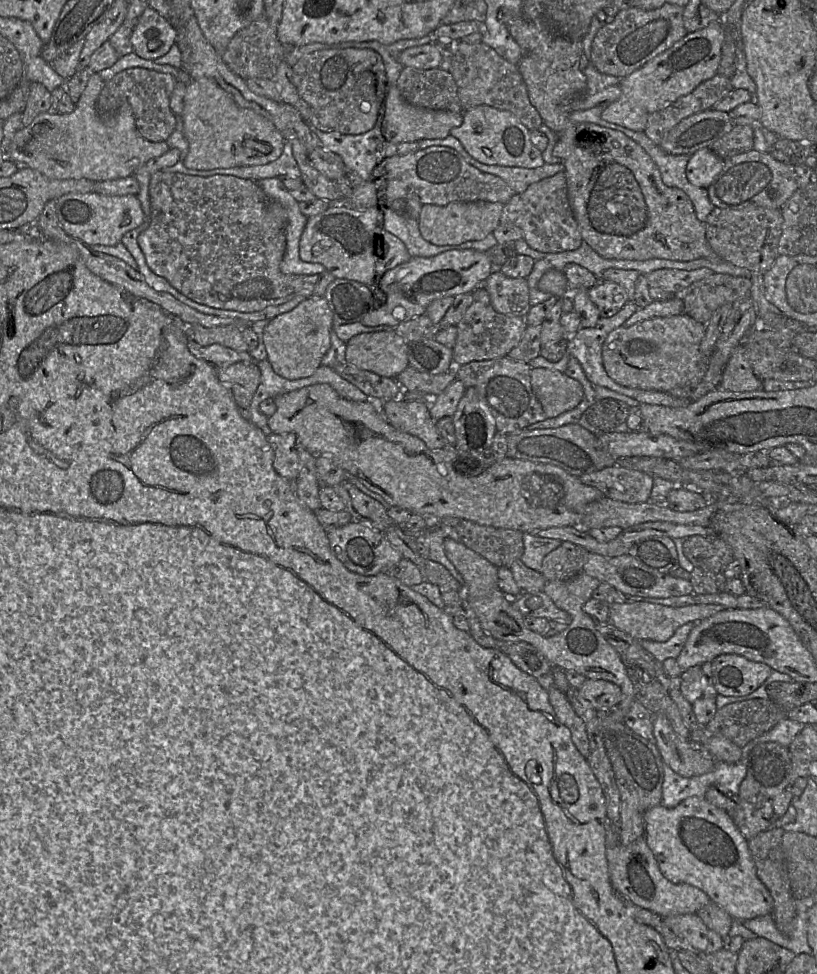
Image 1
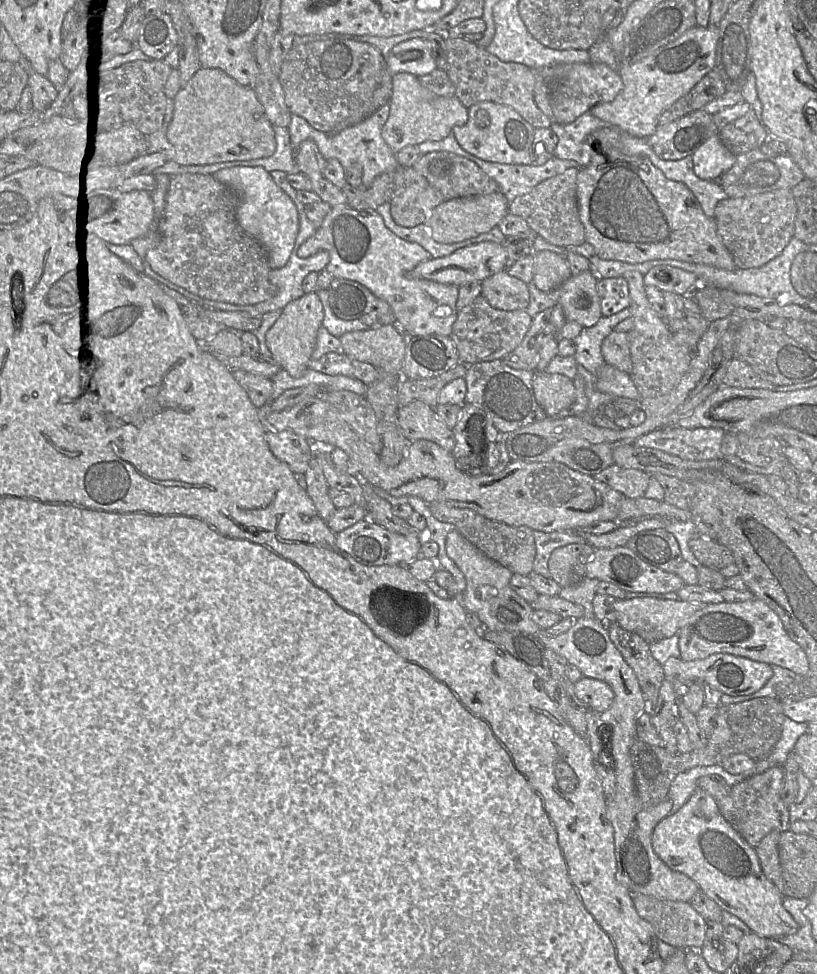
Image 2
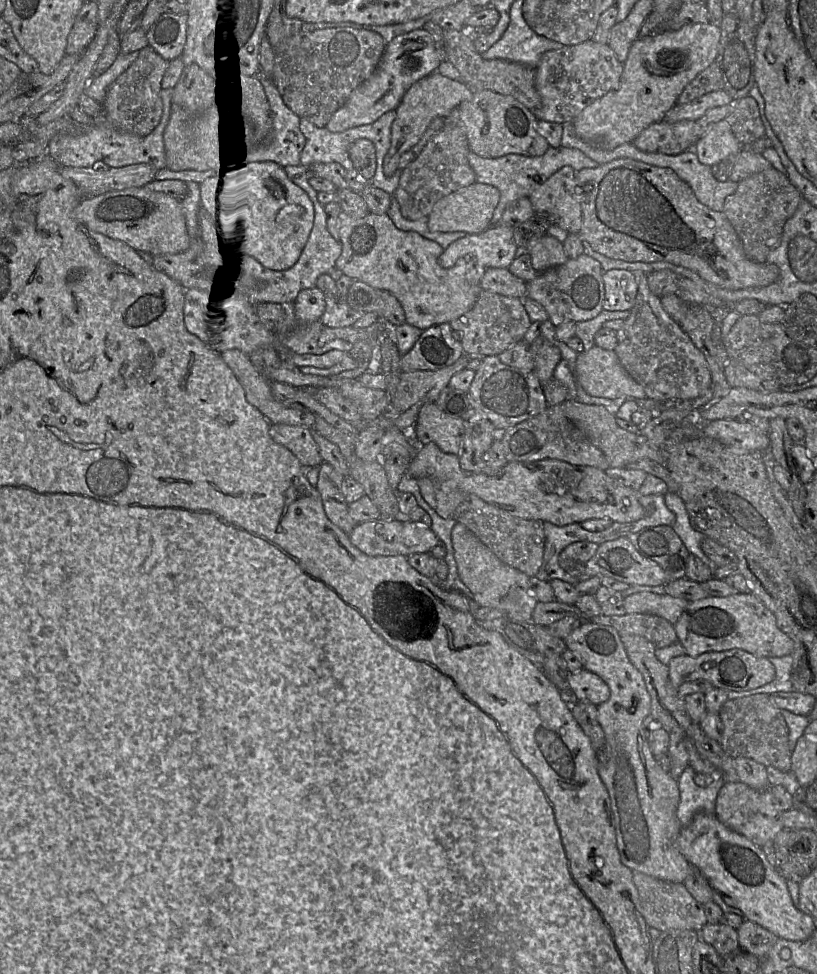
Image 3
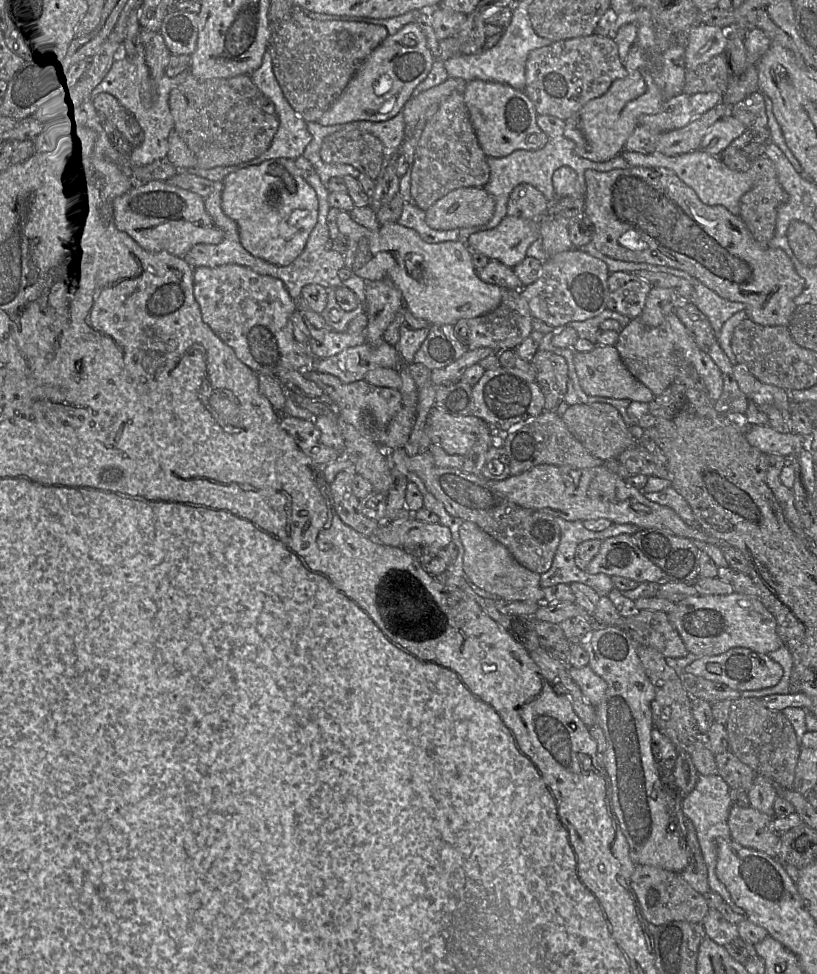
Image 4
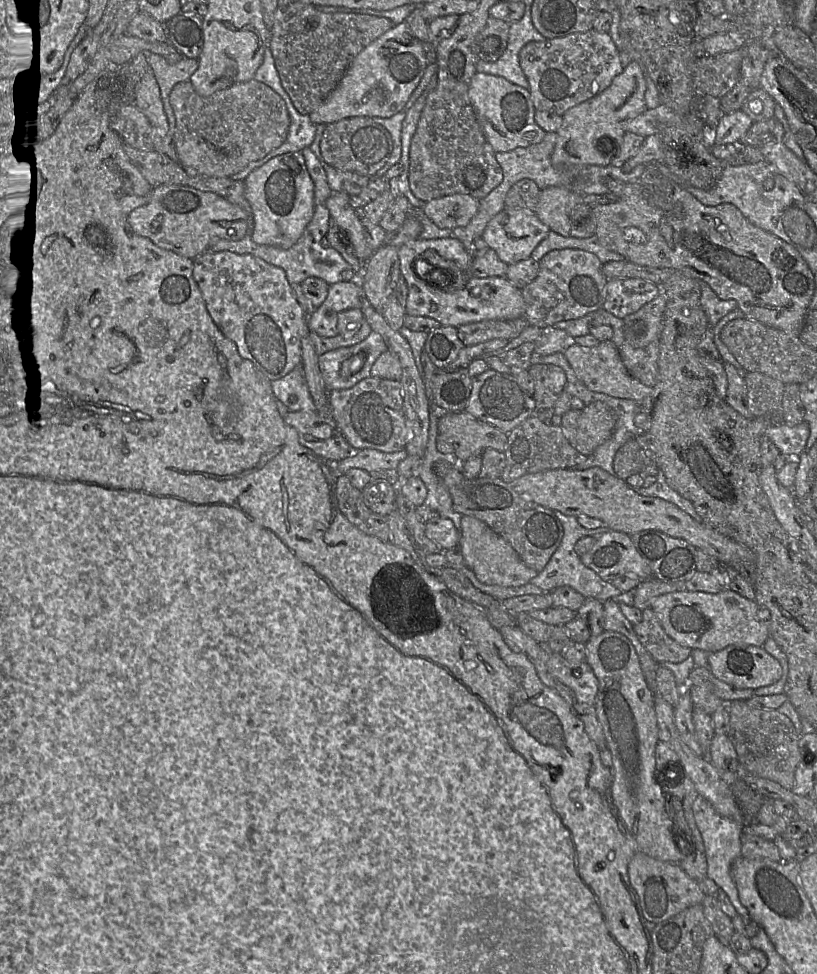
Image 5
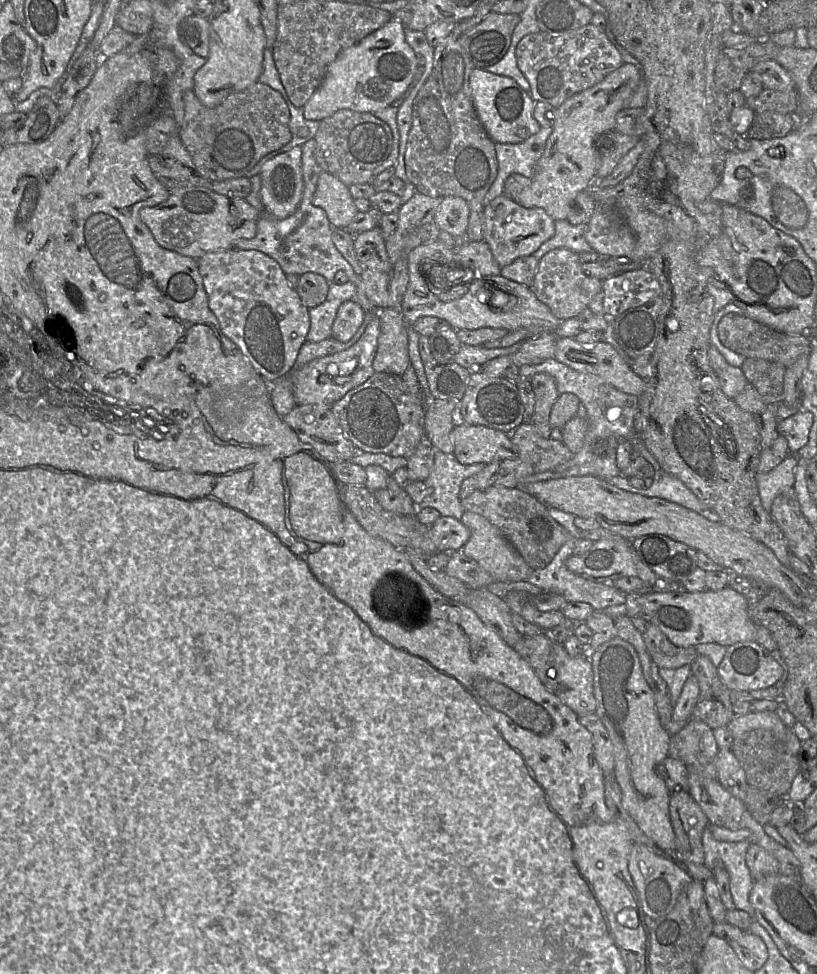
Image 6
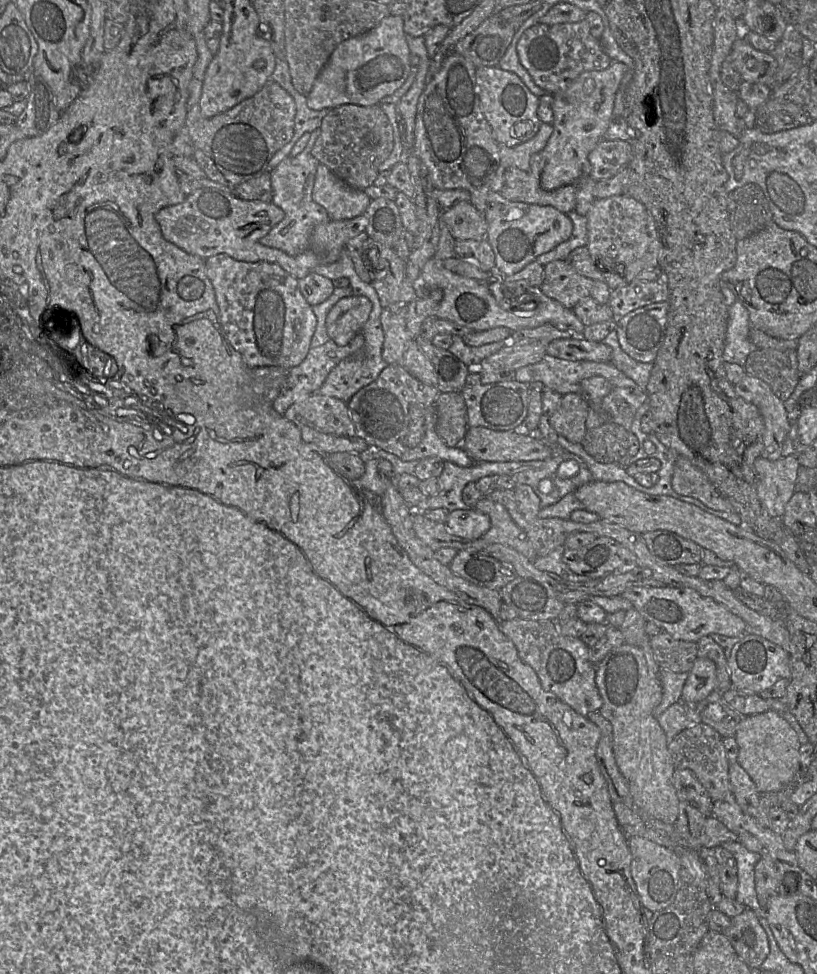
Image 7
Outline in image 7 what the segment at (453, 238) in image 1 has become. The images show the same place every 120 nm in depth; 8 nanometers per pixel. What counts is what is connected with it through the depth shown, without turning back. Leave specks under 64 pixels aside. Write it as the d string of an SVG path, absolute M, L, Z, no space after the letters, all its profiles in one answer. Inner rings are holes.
M459 202L443 210L441 215L455 240L486 239L485 215L470 202Z

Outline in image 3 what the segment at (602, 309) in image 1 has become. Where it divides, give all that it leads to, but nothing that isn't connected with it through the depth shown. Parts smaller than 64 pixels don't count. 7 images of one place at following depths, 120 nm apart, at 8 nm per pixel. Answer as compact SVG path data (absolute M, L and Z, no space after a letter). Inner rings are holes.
M615 269L603 273L603 310L622 311L634 306L638 290L636 274L628 270Z

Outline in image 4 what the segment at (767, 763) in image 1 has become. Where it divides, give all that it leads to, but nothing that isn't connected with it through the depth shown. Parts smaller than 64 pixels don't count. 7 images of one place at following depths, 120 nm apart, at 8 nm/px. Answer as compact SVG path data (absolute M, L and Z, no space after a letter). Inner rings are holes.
M733 803L728 816L731 839L743 847L761 851L776 858L780 836L769 830L772 819L772 816L750 805Z

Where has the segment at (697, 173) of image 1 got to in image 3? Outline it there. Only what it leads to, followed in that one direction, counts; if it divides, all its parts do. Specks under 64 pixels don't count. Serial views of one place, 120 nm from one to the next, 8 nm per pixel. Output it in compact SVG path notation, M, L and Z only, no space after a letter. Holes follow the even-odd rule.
M726 120L714 124L693 147L699 161L714 166L730 155L738 154L742 147Z

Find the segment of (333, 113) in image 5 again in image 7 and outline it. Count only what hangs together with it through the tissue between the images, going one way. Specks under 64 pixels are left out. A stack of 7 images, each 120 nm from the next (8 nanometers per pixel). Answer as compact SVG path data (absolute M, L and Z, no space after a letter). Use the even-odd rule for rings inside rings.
M387 16L370 31L352 37L336 48L306 96L307 106L315 111L332 110L340 106L377 106L383 98L392 95L405 83L410 72L410 51L406 42L403 19Z

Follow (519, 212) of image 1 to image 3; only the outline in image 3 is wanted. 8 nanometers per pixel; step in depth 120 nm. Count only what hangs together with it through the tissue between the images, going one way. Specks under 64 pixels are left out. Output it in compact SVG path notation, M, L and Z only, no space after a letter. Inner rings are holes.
M564 166L551 175L528 197L535 213L547 213L553 217L553 224L569 234L579 234L582 228L582 190L577 187L576 171Z

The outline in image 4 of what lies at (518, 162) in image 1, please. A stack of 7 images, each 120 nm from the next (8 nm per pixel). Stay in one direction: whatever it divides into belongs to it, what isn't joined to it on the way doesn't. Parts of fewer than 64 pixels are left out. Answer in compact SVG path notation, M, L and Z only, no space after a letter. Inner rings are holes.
M485 80L467 82L464 101L479 145L486 156L504 157L518 149L538 150L545 146L549 137L536 122L537 113L524 90Z

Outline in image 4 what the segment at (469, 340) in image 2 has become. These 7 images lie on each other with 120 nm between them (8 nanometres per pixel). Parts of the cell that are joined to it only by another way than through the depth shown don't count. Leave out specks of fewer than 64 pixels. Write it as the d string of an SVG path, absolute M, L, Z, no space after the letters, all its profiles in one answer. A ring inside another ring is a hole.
M504 289L499 306L491 312L474 318L460 319L454 324L456 338L467 350L488 347L500 353L506 349L515 349L533 331L533 316L528 302L520 290Z

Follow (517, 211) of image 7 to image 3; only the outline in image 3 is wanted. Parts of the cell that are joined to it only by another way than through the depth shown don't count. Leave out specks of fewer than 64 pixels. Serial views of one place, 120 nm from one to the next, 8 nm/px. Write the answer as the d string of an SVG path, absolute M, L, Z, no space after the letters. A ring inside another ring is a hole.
M499 224L480 234L468 234L455 241L444 249L438 263L443 268L451 268L461 258L476 259L486 269L508 269L516 258L517 249L514 227Z

